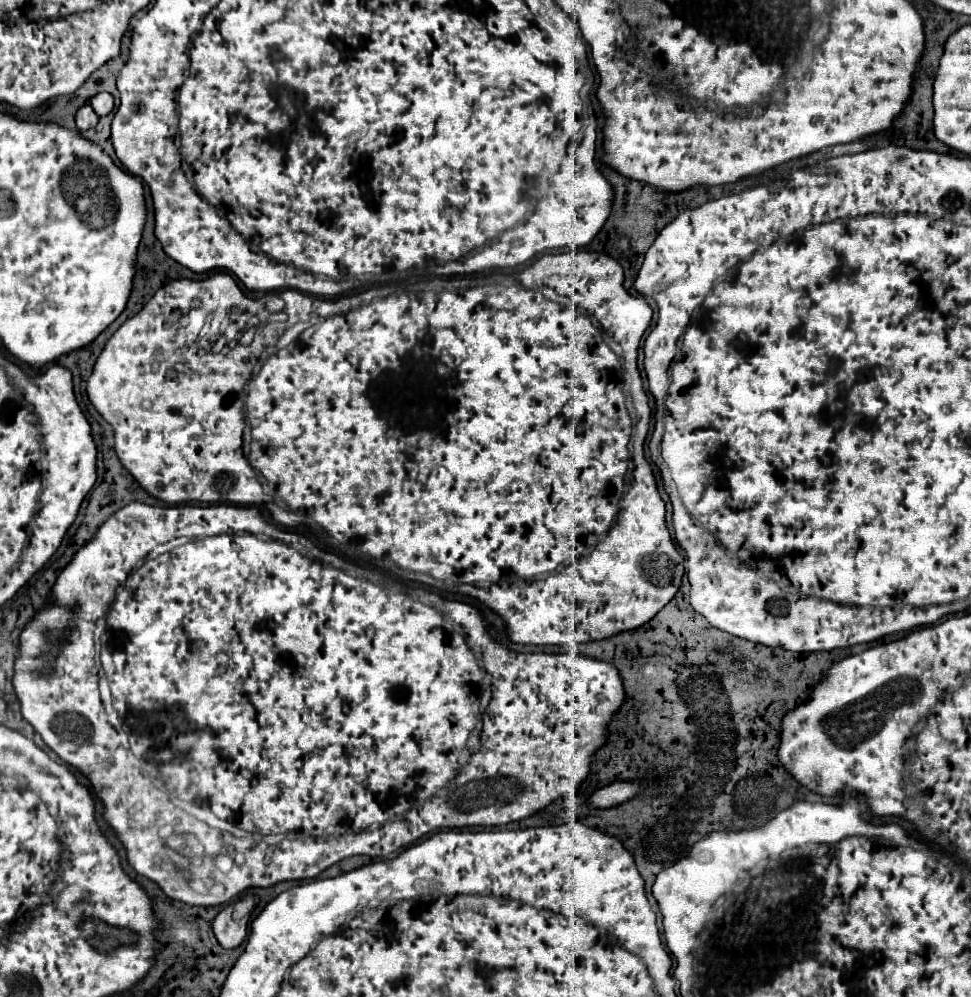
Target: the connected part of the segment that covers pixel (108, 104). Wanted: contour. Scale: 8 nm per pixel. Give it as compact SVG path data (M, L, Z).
M100 92L100 94L96 94L94 98L90 98L88 104L92 106L92 110L94 110L98 116L106 116L106 114L110 114L112 108L114 108L114 98L112 98L108 92Z

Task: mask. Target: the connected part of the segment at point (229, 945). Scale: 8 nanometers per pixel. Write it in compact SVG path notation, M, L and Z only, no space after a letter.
M228 904L214 920L214 936L220 942L220 946L226 950L238 948L242 944L242 940L246 938L246 932L248 932L248 928L246 928L248 918L234 920L232 918L232 912L234 912L232 906L234 904Z

